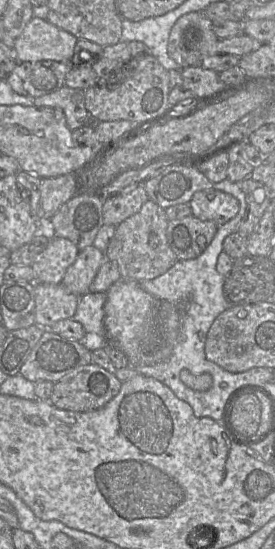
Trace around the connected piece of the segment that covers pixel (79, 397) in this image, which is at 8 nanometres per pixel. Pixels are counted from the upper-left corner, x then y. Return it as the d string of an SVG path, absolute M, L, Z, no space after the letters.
M94 363L83 366L73 373L54 383L53 392L48 400L55 407L74 412L94 411L105 406L116 396L122 382L115 376Z

